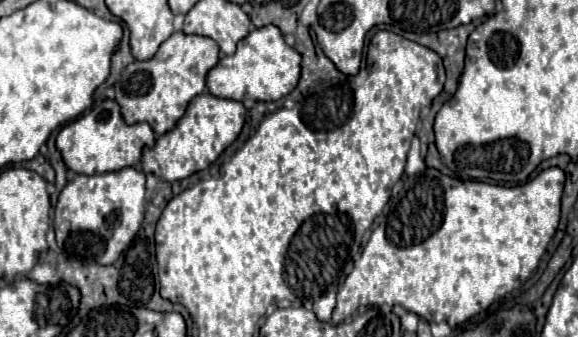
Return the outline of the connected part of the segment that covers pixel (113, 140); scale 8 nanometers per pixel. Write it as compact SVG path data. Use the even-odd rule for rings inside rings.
M105 100L89 108L71 124L63 126L57 136L57 150L65 166L77 174L103 174L115 172L123 166L137 166L141 162L143 146L153 146L155 134L147 122L125 124L115 100Z

